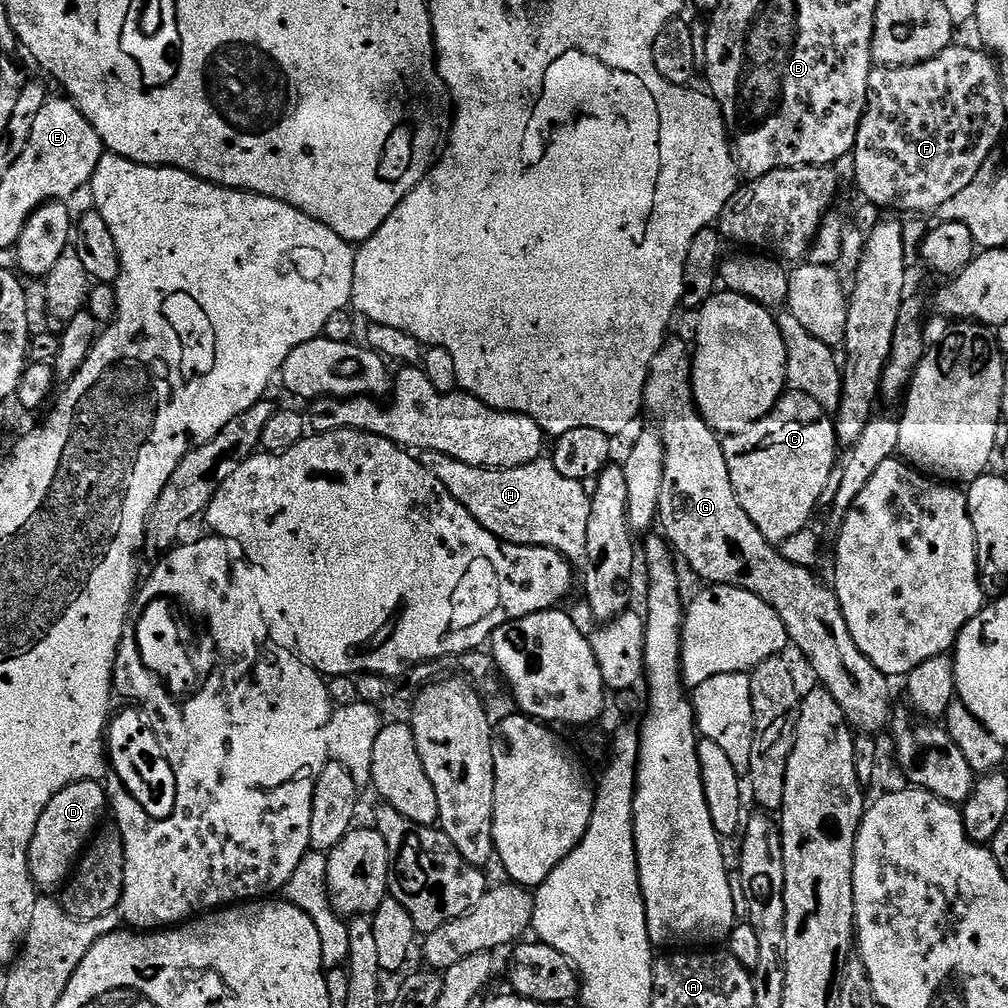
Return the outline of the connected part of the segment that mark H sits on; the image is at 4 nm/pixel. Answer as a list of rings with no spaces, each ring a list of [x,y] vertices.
[[[420,452],[418,459],[483,528],[493,532],[505,544],[529,544],[535,548],[549,548],[560,552],[570,562],[587,561],[586,526],[590,526],[592,505],[589,489],[579,480],[562,478],[562,474],[554,470],[551,459],[531,460],[529,464],[517,468],[479,468],[466,462],[458,462],[458,458],[450,458],[441,452]]]

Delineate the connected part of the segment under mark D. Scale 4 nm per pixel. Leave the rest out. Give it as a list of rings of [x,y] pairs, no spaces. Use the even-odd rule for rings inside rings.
[[[98,780],[74,782],[50,798],[50,806],[46,806],[46,810],[42,810],[42,818],[38,818],[38,830],[34,830],[34,838],[30,838],[28,851],[30,874],[37,889],[59,889],[71,877],[82,853],[101,827],[100,815],[108,807],[108,793]]]

